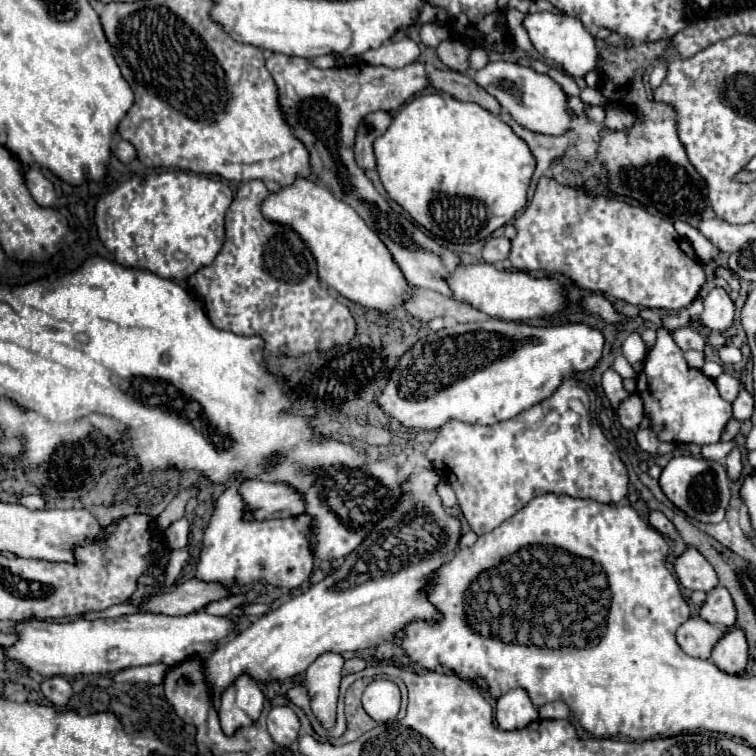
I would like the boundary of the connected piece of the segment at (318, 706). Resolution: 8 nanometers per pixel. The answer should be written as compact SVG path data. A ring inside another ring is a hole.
M323 653L305 671L305 687L311 695L311 709L327 729L335 723L343 663L345 659L339 653Z

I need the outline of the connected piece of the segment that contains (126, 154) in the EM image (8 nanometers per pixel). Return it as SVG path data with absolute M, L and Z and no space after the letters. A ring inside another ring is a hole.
M125 139L117 141L117 145L115 145L115 155L117 155L119 161L123 161L123 163L131 163L131 161L137 159L137 151L135 151L133 145L129 145L129 141L125 141Z

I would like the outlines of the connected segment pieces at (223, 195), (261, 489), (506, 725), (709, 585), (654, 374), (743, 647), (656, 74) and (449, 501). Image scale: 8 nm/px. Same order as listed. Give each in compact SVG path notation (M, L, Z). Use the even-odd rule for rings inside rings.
M181 169L163 171L159 175L133 177L121 183L113 193L99 199L95 209L95 223L99 239L115 255L115 261L125 267L147 269L159 277L183 281L193 275L201 265L209 265L219 253L225 237L225 211L233 199L231 189L223 181L193 175Z
M243 481L241 483L241 495L249 509L255 509L255 519L271 519L271 517L289 517L289 515L301 515L305 511L305 499L297 489L291 485L281 485L281 481Z
M511 689L509 693L497 697L495 717L501 729L513 731L529 725L531 721L537 721L539 713L533 707L531 697L529 693L525 693L525 689Z
M691 545L685 547L685 553L675 559L675 573L683 587L695 591L711 591L719 581L711 563Z
M657 329L657 343L647 355L637 377L637 395L643 401L645 415L651 421L653 433L669 443L717 443L731 419L731 405L719 397L715 381L703 371L687 365L683 351L671 339L667 329Z
M729 629L723 633L721 641L717 641L717 645L713 647L711 653L711 661L727 673L741 673L747 665L747 641L745 641L745 633L741 633L741 629Z
M659 63L659 65L655 65L655 69L653 69L653 73L651 73L651 79L649 79L649 83L651 83L651 89L659 89L661 81L665 79L665 71L667 71L667 65L665 65L665 63Z
M441 483L439 487L437 487L437 491L439 491L439 495L441 495L441 499L443 499L443 505L445 507L453 507L455 503L457 503L457 499L455 499L455 493L453 493L453 489L449 487L449 483Z

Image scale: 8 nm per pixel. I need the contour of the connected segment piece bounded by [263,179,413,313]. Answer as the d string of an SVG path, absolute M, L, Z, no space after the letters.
M297 179L293 185L283 187L265 199L263 215L269 221L285 223L295 229L317 259L319 279L349 301L367 309L377 309L379 313L391 313L413 295L413 287L401 277L401 269L397 269L393 255L385 249L377 233L361 221L355 209L337 201L325 185Z

